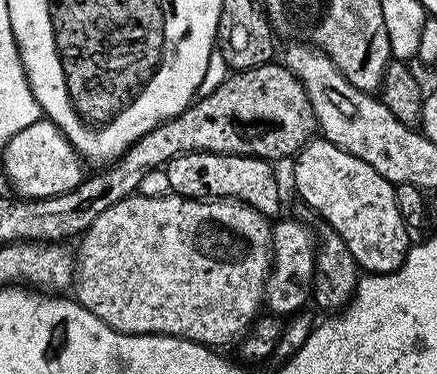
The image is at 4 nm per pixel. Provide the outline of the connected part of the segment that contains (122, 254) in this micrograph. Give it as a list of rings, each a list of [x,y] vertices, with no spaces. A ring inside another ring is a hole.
[[[166,192],[163,198],[138,198],[131,196],[112,204],[108,212],[100,212],[96,220],[81,235],[82,242],[76,246],[76,301],[92,316],[104,320],[116,332],[121,334],[167,334],[173,338],[183,338],[189,342],[198,342],[202,346],[211,348],[233,347],[242,335],[258,321],[260,311],[264,306],[266,296],[266,282],[270,278],[272,265],[272,251],[274,249],[274,232],[271,219],[266,215],[256,212],[243,202],[233,200],[203,200],[200,198],[180,198],[173,192]]]

